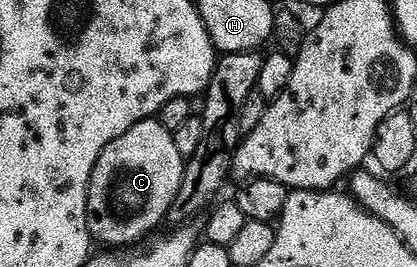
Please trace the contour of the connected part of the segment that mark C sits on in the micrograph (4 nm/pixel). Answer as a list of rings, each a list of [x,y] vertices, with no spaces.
[[[149,118],[136,124],[136,128],[128,128],[128,132],[120,136],[120,140],[112,140],[112,144],[108,144],[104,152],[100,152],[100,160],[96,160],[96,168],[90,177],[90,187],[86,193],[88,200],[86,219],[91,239],[95,243],[103,242],[106,245],[103,247],[106,248],[130,248],[149,239],[151,237],[149,234],[162,221],[165,223],[170,211],[173,210],[185,171],[186,162],[176,148],[173,133],[164,129],[157,120]]]

